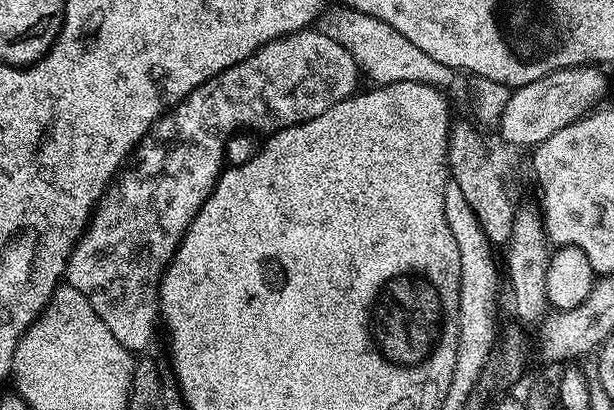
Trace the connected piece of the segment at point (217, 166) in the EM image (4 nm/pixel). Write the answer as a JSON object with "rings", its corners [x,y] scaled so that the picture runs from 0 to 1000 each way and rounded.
{"rings":[[[515,73],[474,76],[458,95],[446,95],[397,149],[365,168],[321,212],[282,263],[279,280],[283,283],[264,320],[264,349],[256,349],[251,334],[233,339],[215,371],[215,395],[200,405],[189,441],[181,444],[171,476],[161,485],[140,561],[107,641],[104,680],[142,729],[150,754],[156,754],[163,783],[182,802],[182,822],[215,861],[231,861],[225,856],[235,854],[251,827],[251,795],[261,788],[257,700],[264,693],[264,671],[296,595],[309,541],[322,527],[322,512],[355,449],[375,329],[384,327],[388,310],[394,320],[432,324],[480,310],[484,300],[521,285],[521,276],[541,266],[541,256],[578,229],[577,178],[585,166],[573,129],[537,80]]]}

